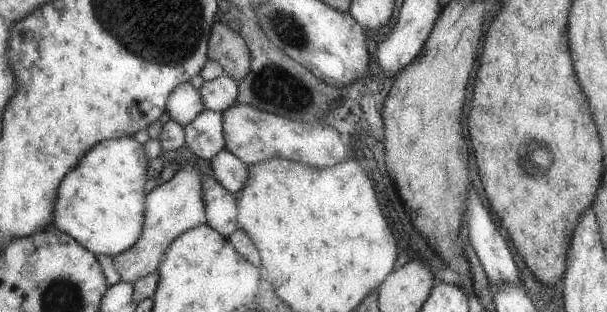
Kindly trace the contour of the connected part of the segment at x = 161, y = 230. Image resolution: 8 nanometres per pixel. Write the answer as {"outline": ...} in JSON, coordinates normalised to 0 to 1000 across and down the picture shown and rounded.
{"outline":[[[326,506],[320,516],[306,516],[297,542],[290,545],[280,577],[257,593],[241,625],[239,699],[231,763],[211,801],[186,827],[201,901],[217,910],[222,897],[257,869],[273,795],[293,753],[316,728],[336,718],[333,571],[338,571],[348,548],[343,516],[326,513]]]}

